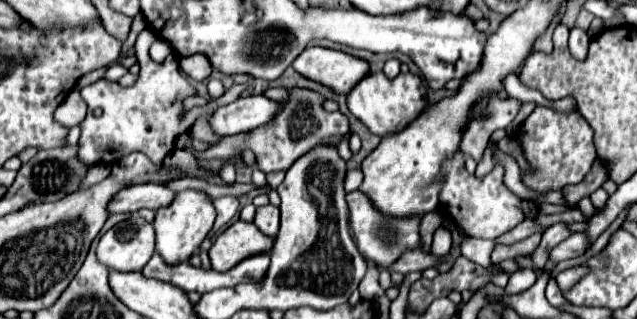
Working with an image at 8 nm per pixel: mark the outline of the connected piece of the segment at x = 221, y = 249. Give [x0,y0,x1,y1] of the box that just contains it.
[208,221,274,271]

